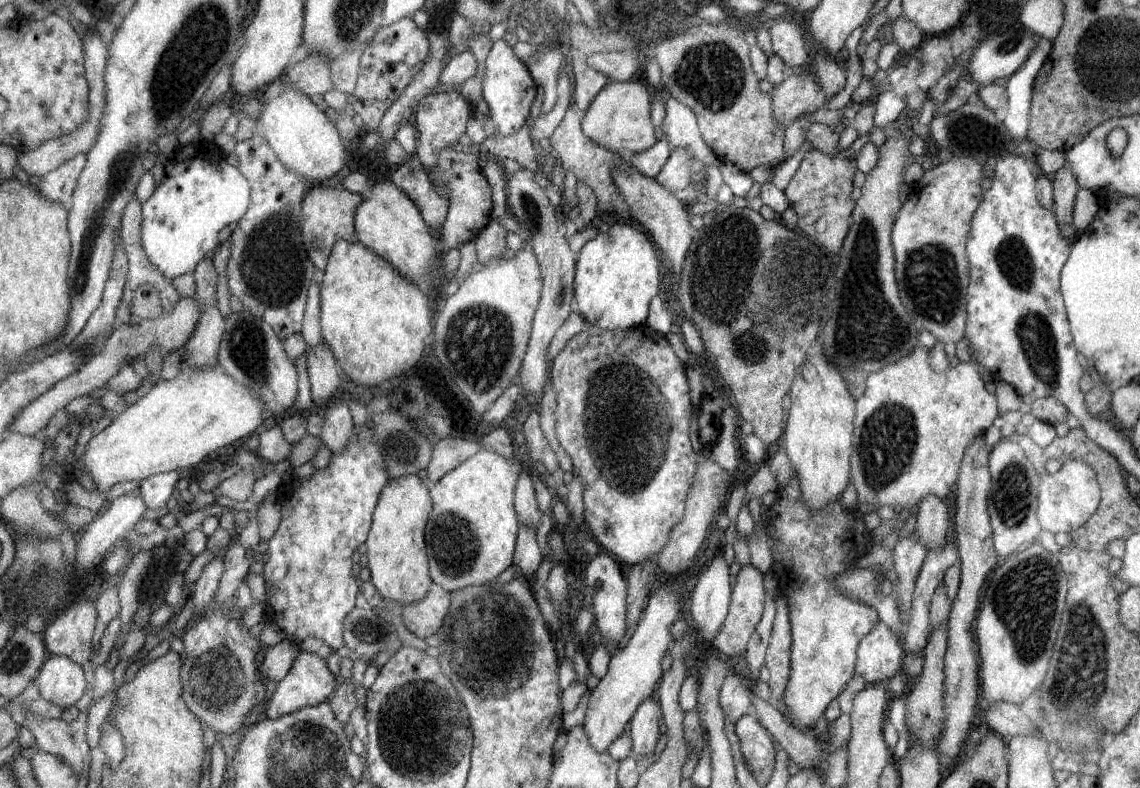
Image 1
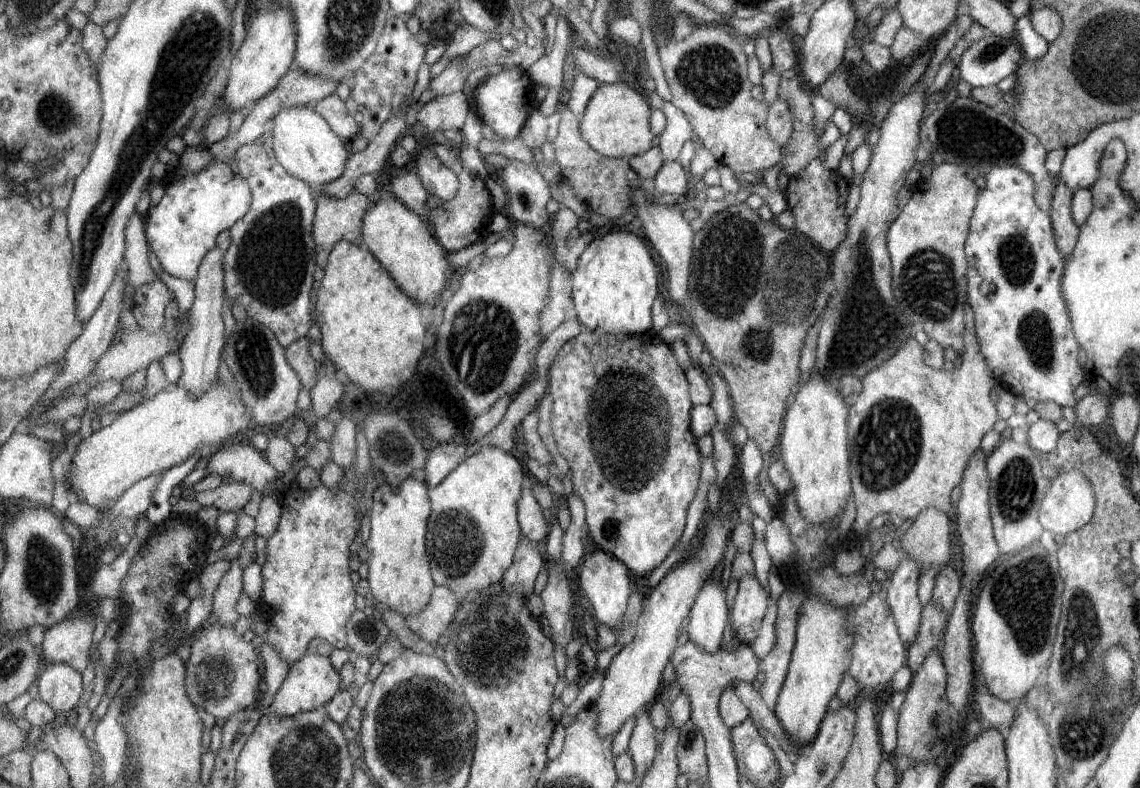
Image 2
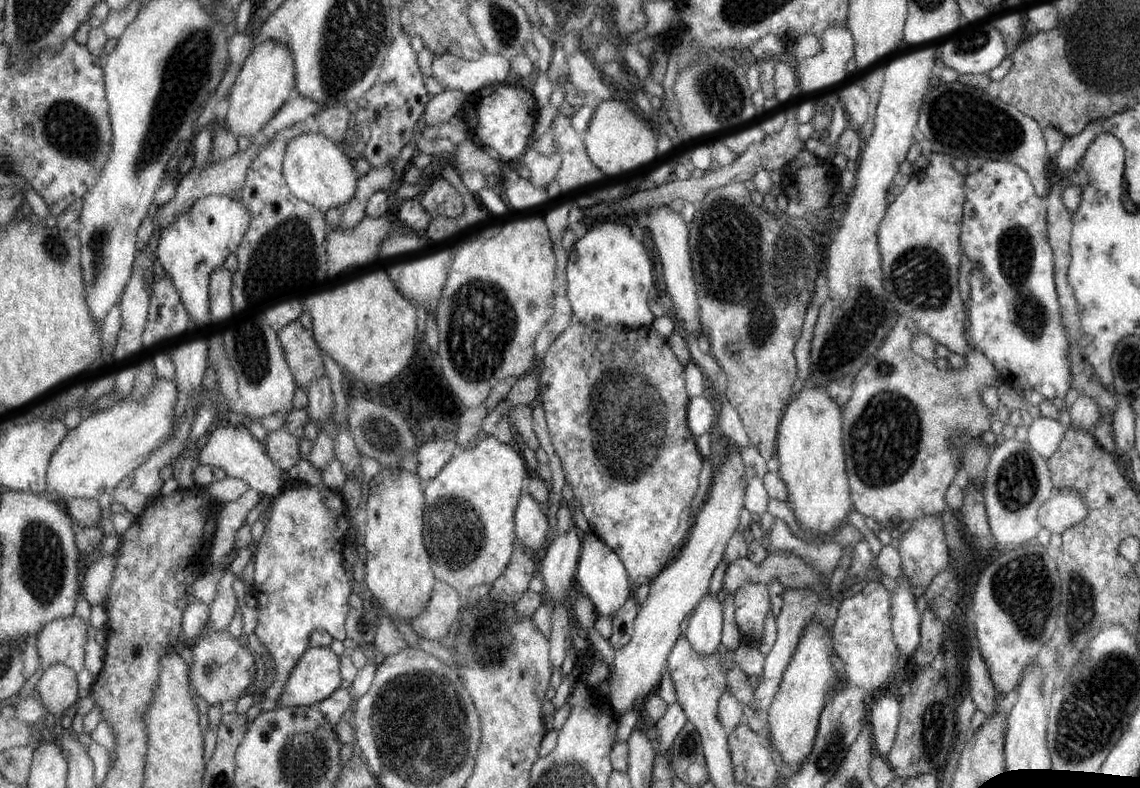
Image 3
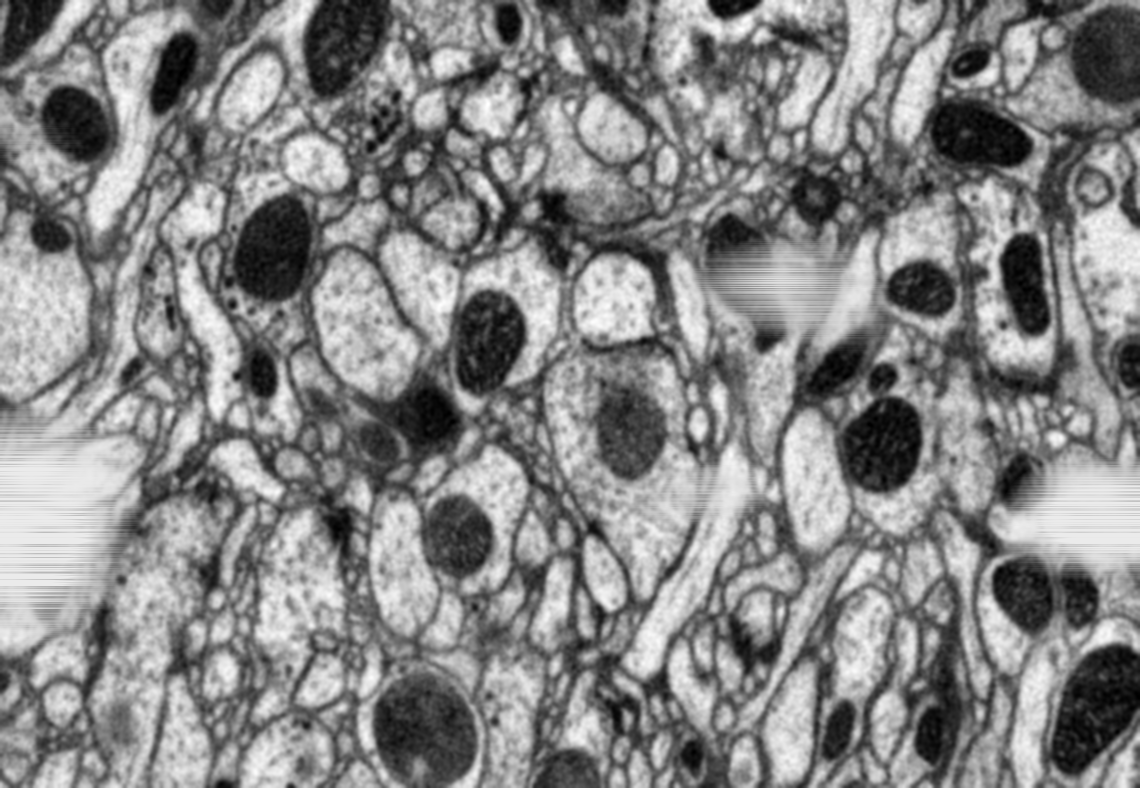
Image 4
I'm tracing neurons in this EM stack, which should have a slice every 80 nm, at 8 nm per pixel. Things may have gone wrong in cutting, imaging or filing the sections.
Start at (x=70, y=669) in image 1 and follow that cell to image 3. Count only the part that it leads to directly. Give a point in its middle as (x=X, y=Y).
(x=58, y=688)

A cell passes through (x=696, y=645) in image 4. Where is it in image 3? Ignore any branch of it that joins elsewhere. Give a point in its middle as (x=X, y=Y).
(x=704, y=631)

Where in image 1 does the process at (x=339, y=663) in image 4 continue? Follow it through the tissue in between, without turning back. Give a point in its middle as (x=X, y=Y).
(x=310, y=683)

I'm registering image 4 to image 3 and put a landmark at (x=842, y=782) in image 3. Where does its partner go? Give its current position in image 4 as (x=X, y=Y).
(x=843, y=784)

